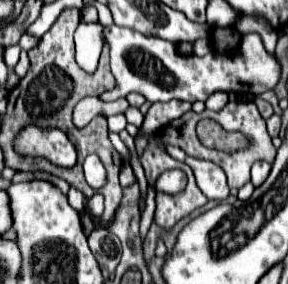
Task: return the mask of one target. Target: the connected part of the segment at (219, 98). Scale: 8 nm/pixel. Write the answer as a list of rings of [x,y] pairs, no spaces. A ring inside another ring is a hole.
[[[222,91],[212,93],[212,95],[206,99],[206,107],[212,109],[212,111],[220,111],[226,103],[228,103],[228,93],[222,93]]]

